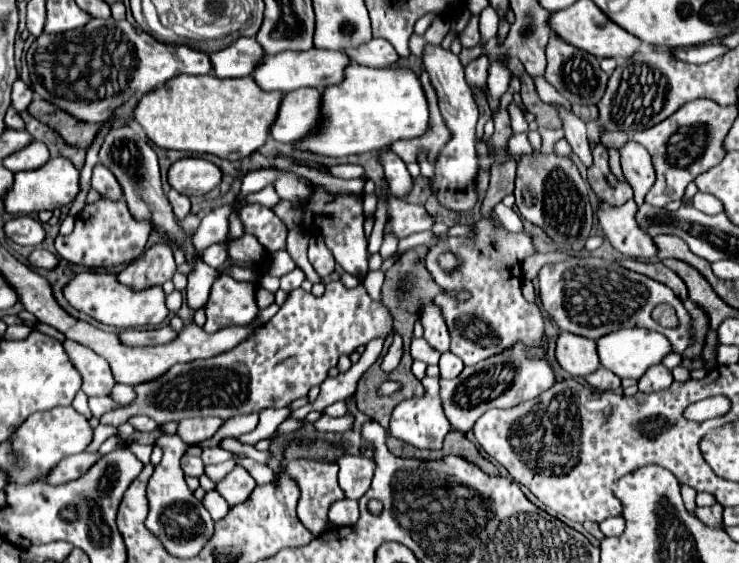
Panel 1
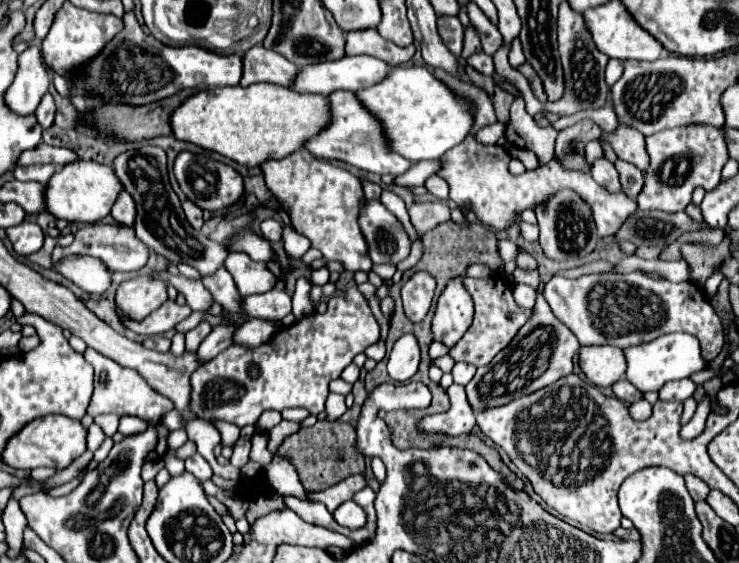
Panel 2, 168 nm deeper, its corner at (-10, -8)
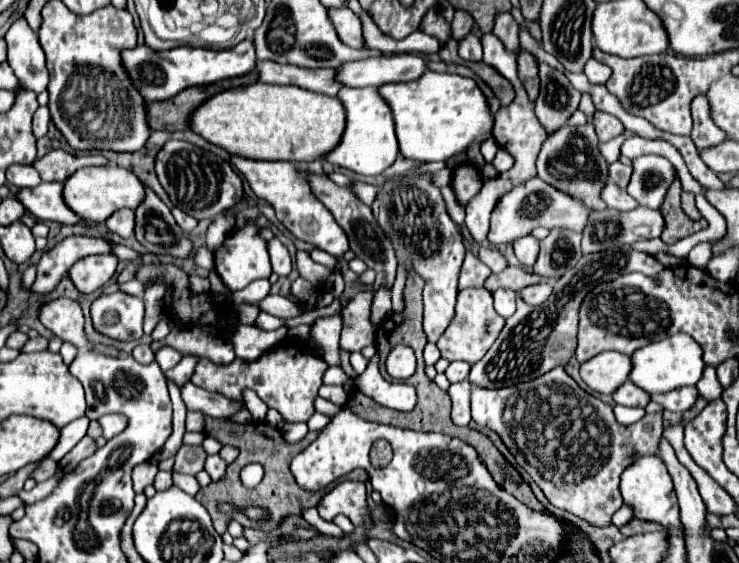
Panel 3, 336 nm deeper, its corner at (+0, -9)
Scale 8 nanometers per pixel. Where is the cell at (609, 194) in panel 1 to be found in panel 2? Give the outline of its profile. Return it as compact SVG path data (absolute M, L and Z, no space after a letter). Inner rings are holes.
M618 159L616 163L616 171L620 173L620 181L622 181L622 187L624 187L624 193L628 197L636 197L640 191L642 191L642 185L644 185L644 177L642 177L642 171L622 159Z

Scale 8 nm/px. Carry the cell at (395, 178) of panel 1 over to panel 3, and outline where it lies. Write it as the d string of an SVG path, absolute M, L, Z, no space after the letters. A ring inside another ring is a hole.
M342 88L338 92L338 100L346 110L346 128L340 142L324 156L324 160L362 176L382 174L398 156L394 120L388 104L380 98L376 88Z

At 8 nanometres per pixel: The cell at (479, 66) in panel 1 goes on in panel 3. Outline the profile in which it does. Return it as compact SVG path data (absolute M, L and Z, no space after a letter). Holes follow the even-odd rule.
M468 34L466 38L462 38L462 42L458 44L458 54L462 60L468 62L480 62L482 60L482 46L476 34Z

